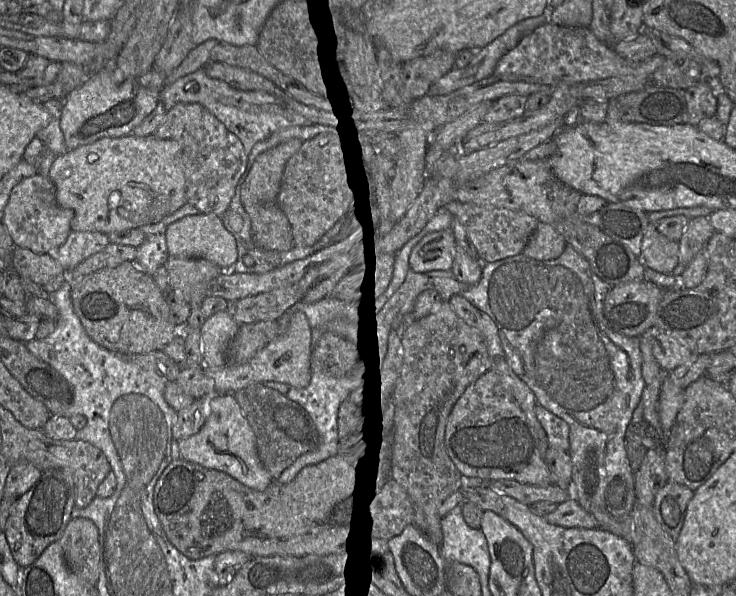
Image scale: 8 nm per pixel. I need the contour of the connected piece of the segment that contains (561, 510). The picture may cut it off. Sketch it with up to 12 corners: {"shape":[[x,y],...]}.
{"shape":[[573,496],[544,517],[557,526],[599,528]]}

